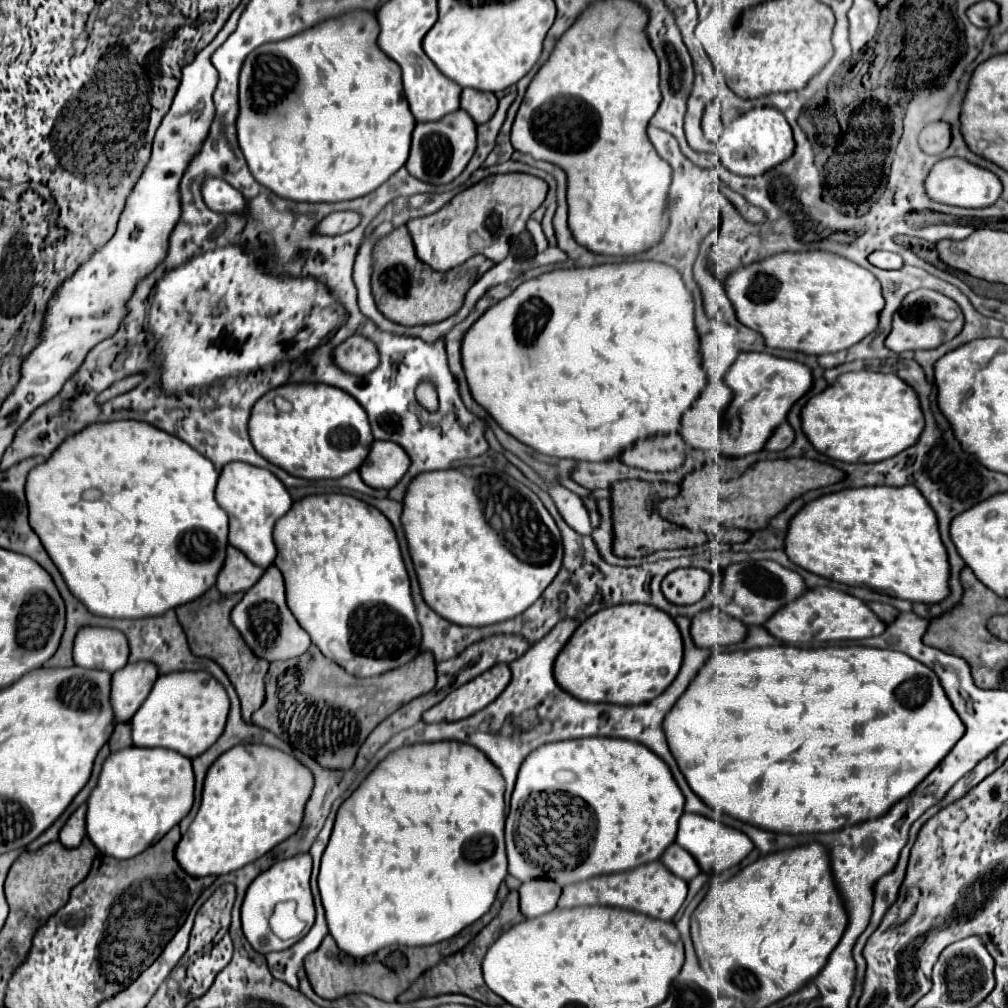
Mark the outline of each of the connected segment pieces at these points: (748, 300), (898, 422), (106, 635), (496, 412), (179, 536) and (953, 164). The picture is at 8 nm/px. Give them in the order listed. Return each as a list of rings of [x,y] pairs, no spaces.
[[[817,250],[779,252],[759,262],[745,264],[723,278],[723,288],[729,302],[733,304],[737,320],[747,328],[759,332],[763,336],[765,346],[805,352],[813,356],[845,350],[853,346],[857,340],[865,338],[869,332],[877,328],[879,312],[885,304],[881,284],[877,284],[877,278],[869,270],[833,252]]]
[[[859,370],[841,374],[831,386],[827,386],[821,394],[815,394],[801,408],[801,428],[807,440],[815,446],[817,452],[841,460],[841,462],[877,462],[915,444],[919,434],[923,432],[923,414],[919,410],[919,400],[915,390],[905,384],[895,374]]]
[[[85,626],[75,636],[73,660],[83,668],[103,668],[113,674],[127,664],[127,658],[127,638],[115,628]]]
[[[639,260],[639,262],[619,262],[619,264],[601,264],[601,266],[589,266],[589,268],[565,268],[565,270],[551,270],[551,272],[545,272],[545,274],[541,274],[541,276],[537,276],[537,278],[533,278],[533,280],[527,280],[527,282],[523,282],[523,284],[519,284],[519,286],[517,286],[517,288],[515,288],[515,290],[513,290],[513,292],[511,292],[511,294],[509,294],[509,296],[507,296],[507,298],[503,298],[503,300],[499,300],[499,302],[497,302],[497,304],[493,304],[493,306],[489,306],[489,308],[487,308],[487,310],[485,310],[485,314],[483,314],[483,316],[479,316],[479,318],[477,318],[477,320],[475,320],[475,322],[473,322],[473,326],[471,326],[471,328],[469,328],[469,330],[467,330],[467,332],[465,332],[465,334],[463,334],[463,340],[461,340],[461,364],[463,364],[463,372],[465,372],[465,378],[467,378],[467,386],[469,386],[469,390],[471,390],[471,396],[473,396],[473,400],[475,400],[475,402],[477,402],[477,404],[479,404],[479,406],[481,406],[481,408],[485,408],[485,410],[487,410],[487,412],[489,412],[489,416],[491,416],[491,418],[493,418],[493,420],[495,420],[495,422],[497,422],[497,424],[499,424],[499,426],[501,426],[501,428],[503,428],[503,430],[505,430],[505,432],[507,432],[507,434],[511,434],[511,436],[515,436],[515,438],[517,438],[517,440],[521,440],[521,442],[523,442],[523,444],[527,444],[527,446],[531,446],[531,448],[535,448],[535,450],[537,450],[537,452],[541,452],[541,454],[547,454],[547,456],[557,456],[557,458],[573,458],[573,460],[589,460],[589,462],[603,462],[603,460],[613,460],[613,458],[615,458],[615,456],[617,456],[617,454],[619,454],[619,452],[623,452],[623,450],[625,450],[625,448],[627,448],[627,446],[629,446],[629,444],[635,444],[635,442],[637,442],[637,440],[641,440],[641,438],[645,438],[645,436],[647,436],[647,434],[661,434],[661,432],[667,432],[667,430],[663,430],[663,426],[679,426],[679,418],[681,418],[681,414],[683,414],[683,412],[685,412],[685,410],[687,410],[687,408],[689,408],[689,406],[691,406],[691,404],[693,404],[693,402],[695,402],[695,400],[697,400],[697,396],[699,396],[699,394],[701,394],[701,392],[705,392],[705,388],[707,388],[707,386],[709,386],[709,378],[711,378],[711,374],[705,374],[705,370],[703,370],[703,366],[701,366],[701,358],[699,358],[699,340],[701,340],[701,336],[709,336],[709,334],[713,334],[713,336],[715,336],[715,338],[717,338],[717,342],[719,342],[719,348],[721,348],[721,350],[717,350],[717,352],[715,352],[715,356],[713,356],[713,358],[715,358],[715,360],[717,360],[717,368],[713,368],[713,370],[717,370],[717,374],[713,374],[713,380],[715,380],[715,388],[719,388],[719,390],[721,390],[721,400],[723,400],[723,402],[717,402],[717,404],[719,404],[719,406],[723,406],[723,408],[721,408],[721,410],[723,410],[723,412],[721,412],[721,420],[719,420],[719,423],[718,423],[718,425],[716,425],[716,424],[717,424],[717,420],[715,420],[715,412],[711,412],[711,424],[713,424],[713,428],[711,428],[711,430],[705,430],[705,450],[709,450],[709,449],[711,449],[711,450],[712,450],[712,449],[715,449],[715,446],[716,446],[716,445],[715,445],[715,443],[716,443],[716,439],[715,439],[715,440],[714,440],[714,438],[716,438],[716,437],[715,437],[715,436],[716,436],[716,435],[715,435],[715,430],[717,430],[717,427],[718,427],[718,426],[719,426],[719,424],[721,424],[721,423],[720,423],[720,422],[721,422],[721,421],[722,421],[722,419],[723,419],[723,416],[724,416],[724,415],[722,415],[722,414],[723,414],[723,413],[724,413],[724,412],[725,412],[725,410],[726,410],[726,409],[727,409],[727,406],[728,406],[728,405],[729,405],[729,402],[731,402],[731,398],[733,398],[733,395],[732,395],[732,394],[731,394],[731,391],[730,391],[730,390],[727,390],[727,388],[725,388],[725,383],[724,383],[724,382],[725,382],[725,381],[724,381],[724,377],[725,377],[725,368],[727,368],[727,366],[729,366],[729,364],[731,364],[731,362],[733,362],[733,360],[735,360],[735,356],[737,356],[737,354],[739,354],[739,346],[737,346],[737,344],[736,344],[736,342],[735,342],[735,338],[734,338],[734,336],[735,336],[735,335],[734,335],[734,334],[735,334],[735,328],[733,328],[733,327],[732,327],[732,326],[730,326],[730,325],[728,325],[728,324],[727,324],[727,323],[726,323],[726,322],[725,322],[725,320],[724,320],[724,319],[723,319],[723,318],[720,318],[720,317],[718,317],[718,318],[712,318],[712,319],[711,319],[711,318],[708,318],[708,317],[707,317],[707,316],[706,316],[706,314],[705,314],[705,311],[704,311],[704,312],[703,312],[703,313],[701,313],[701,304],[699,304],[699,324],[701,324],[701,325],[700,325],[700,327],[699,327],[699,332],[695,332],[695,322],[693,322],[693,298],[691,298],[691,294],[689,294],[689,290],[687,290],[687,288],[685,288],[685,284],[683,284],[683,280],[681,280],[681,274],[679,274],[679,272],[677,272],[677,270],[675,270],[675,268],[671,268],[671,266],[667,266],[667,264],[663,264],[663,262],[653,262],[653,260]]]
[[[135,420],[97,422],[69,436],[69,440],[63,440],[61,446],[43,464],[35,466],[29,472],[27,482],[25,482],[25,496],[29,504],[29,524],[33,532],[39,536],[45,550],[49,552],[49,558],[53,560],[53,564],[63,574],[73,596],[77,596],[89,608],[89,612],[97,616],[107,616],[107,618],[159,616],[161,612],[167,612],[169,608],[175,608],[179,604],[191,602],[197,596],[201,596],[205,590],[209,590],[215,584],[217,572],[221,570],[221,564],[225,560],[225,548],[227,548],[227,514],[215,502],[217,478],[219,478],[219,472],[215,470],[211,460],[203,458],[197,450],[193,450],[189,444],[185,444],[177,436],[171,436],[151,424],[135,422]]]
[[[943,158],[939,160],[929,176],[925,178],[925,194],[929,200],[933,202],[941,202],[941,204],[949,204],[949,206],[961,206],[961,208],[985,208],[991,206],[999,194],[1001,194],[1001,182],[999,178],[985,170],[979,168],[967,160],[961,158]]]

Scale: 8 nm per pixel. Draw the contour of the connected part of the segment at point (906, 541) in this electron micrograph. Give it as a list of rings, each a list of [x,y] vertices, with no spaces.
[[[913,484],[907,486],[865,486],[825,494],[805,504],[787,526],[785,554],[789,560],[813,574],[849,586],[867,586],[909,602],[933,604],[949,594],[949,562],[945,546],[933,520],[933,510]]]

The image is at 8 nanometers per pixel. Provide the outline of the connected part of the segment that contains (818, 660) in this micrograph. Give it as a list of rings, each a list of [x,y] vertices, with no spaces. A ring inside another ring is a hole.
[[[763,646],[763,648],[751,648],[751,650],[733,650],[733,652],[713,652],[709,656],[709,660],[703,664],[703,668],[697,672],[697,676],[693,678],[693,682],[689,684],[687,692],[681,694],[681,700],[677,700],[675,708],[669,710],[669,714],[665,716],[663,720],[663,732],[665,732],[665,738],[667,738],[667,744],[669,744],[669,750],[673,754],[673,758],[677,760],[677,766],[679,770],[683,772],[687,784],[691,786],[691,790],[703,800],[707,802],[709,806],[713,806],[715,810],[719,812],[725,812],[737,820],[743,820],[743,822],[749,822],[753,826],[759,826],[763,830],[771,830],[771,832],[785,832],[785,834],[803,834],[803,832],[831,832],[831,830],[839,830],[847,824],[857,824],[861,820],[871,820],[871,818],[877,818],[877,816],[883,816],[891,804],[895,804],[895,800],[901,800],[905,798],[949,752],[951,748],[957,744],[957,740],[963,736],[965,732],[965,726],[961,722],[961,718],[957,716],[957,712],[953,710],[953,706],[949,704],[949,698],[945,696],[935,672],[931,668],[925,668],[925,664],[913,660],[911,656],[907,654],[901,654],[901,652],[895,652],[895,650],[877,650],[877,648],[867,648],[867,646],[827,646],[827,648],[815,648],[815,650],[801,650],[801,648],[795,648],[795,646]]]

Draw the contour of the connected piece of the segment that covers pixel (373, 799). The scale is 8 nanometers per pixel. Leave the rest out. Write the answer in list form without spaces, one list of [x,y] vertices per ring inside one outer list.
[[[443,740],[443,742],[433,742],[433,744],[411,744],[411,746],[403,746],[395,750],[385,760],[381,760],[375,766],[375,770],[359,784],[359,788],[341,804],[331,840],[321,860],[319,890],[321,890],[325,914],[327,914],[327,926],[337,946],[343,952],[351,954],[353,958],[361,960],[377,952],[377,948],[383,948],[389,944],[429,946],[441,940],[449,940],[455,934],[459,934],[463,928],[479,920],[491,908],[495,894],[499,890],[499,884],[507,876],[507,856],[505,856],[505,840],[503,840],[503,828],[505,828],[503,792],[505,792],[505,780],[501,772],[497,770],[497,766],[481,750],[465,742]]]

